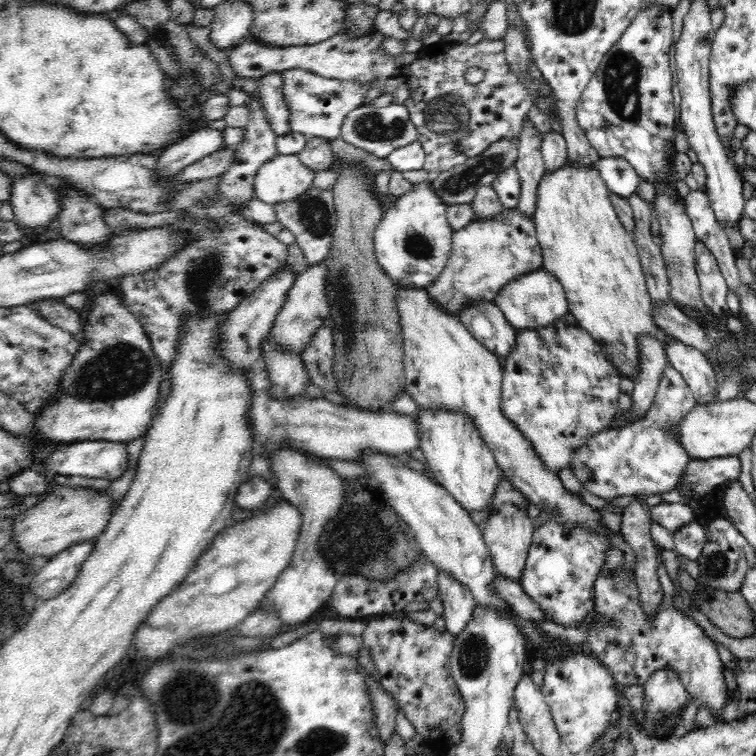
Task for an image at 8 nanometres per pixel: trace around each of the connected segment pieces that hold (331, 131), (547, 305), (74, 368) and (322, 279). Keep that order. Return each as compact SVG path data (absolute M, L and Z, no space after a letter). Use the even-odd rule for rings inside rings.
M300 69L286 70L281 74L281 78L283 99L290 115L290 128L303 134L306 141L312 137L329 140L339 138L344 119L349 112L366 103L363 94L369 89L368 85L340 82Z
M544 268L521 274L511 280L500 289L493 302L516 331L552 324L558 318L565 317L570 310L562 283L560 283L558 277Z
M119 293L101 294L90 299L90 314L84 322L84 338L76 358L68 366L62 382L58 402L48 406L36 417L36 427L41 442L78 443L105 441L129 444L145 437L159 412L161 384L167 378L160 357L154 353L154 345L136 318L123 305Z
M326 260L306 267L305 272L297 275L270 330L269 334L274 343L278 343L280 347L288 347L292 351L296 350L296 352L302 352L306 348L311 336L314 336L316 331L324 326L324 320L330 317L330 305L328 295L326 295L328 294L326 291L328 281L326 280L328 280Z

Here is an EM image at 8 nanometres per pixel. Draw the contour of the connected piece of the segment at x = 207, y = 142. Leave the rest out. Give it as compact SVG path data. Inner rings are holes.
M200 127L190 135L180 138L171 146L164 148L158 157L158 177L180 173L186 166L220 150L224 146L224 135L218 128Z

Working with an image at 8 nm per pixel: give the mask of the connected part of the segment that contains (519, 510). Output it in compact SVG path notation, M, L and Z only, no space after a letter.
M502 474L498 480L498 486L494 490L492 500L488 501L485 509L488 510L488 518L484 520L480 534L484 545L490 553L494 570L506 578L519 582L520 573L523 571L524 562L528 548L532 544L534 525L533 518L528 515L528 504L530 500L516 487L509 482L509 479Z

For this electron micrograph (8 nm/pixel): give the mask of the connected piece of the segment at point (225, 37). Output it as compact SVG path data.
M225 1L214 10L209 41L220 52L229 52L248 38L253 19L252 8L244 1Z

